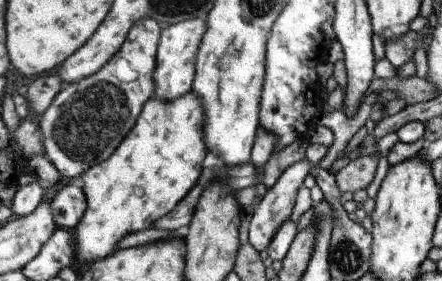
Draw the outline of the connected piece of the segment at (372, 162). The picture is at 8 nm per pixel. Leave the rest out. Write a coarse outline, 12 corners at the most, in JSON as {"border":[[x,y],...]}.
{"border":[[379,153],[349,160],[334,175],[342,192],[366,190]]}

